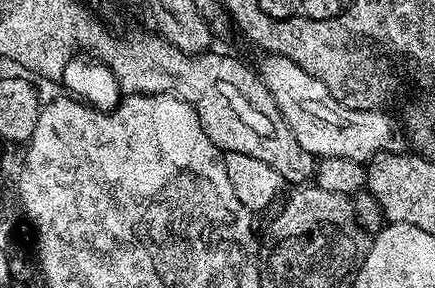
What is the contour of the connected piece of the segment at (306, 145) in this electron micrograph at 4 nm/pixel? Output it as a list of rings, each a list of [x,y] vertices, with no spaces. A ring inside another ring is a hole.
[[[267,54],[263,59],[266,60],[260,66],[261,81],[272,93],[276,109],[280,109],[284,121],[288,121],[292,137],[296,137],[296,141],[309,155],[344,157],[365,164],[383,151],[397,148],[399,132],[395,120],[393,123],[385,115],[385,110],[348,109],[348,105],[340,105],[340,101],[332,97],[324,81],[312,77],[288,57]]]

